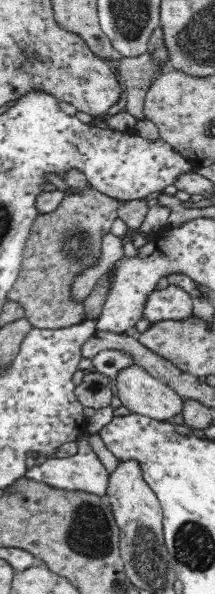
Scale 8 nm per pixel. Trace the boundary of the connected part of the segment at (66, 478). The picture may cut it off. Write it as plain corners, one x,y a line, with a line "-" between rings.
86,432
78,439
78,451
71,457
47,457
46,461
41,464
34,464
32,467
26,468
24,477
35,481
43,481
56,488
67,490
85,490
103,496
107,494
107,485
109,483
109,473
99,459
97,451
93,448
89,436
92,435

